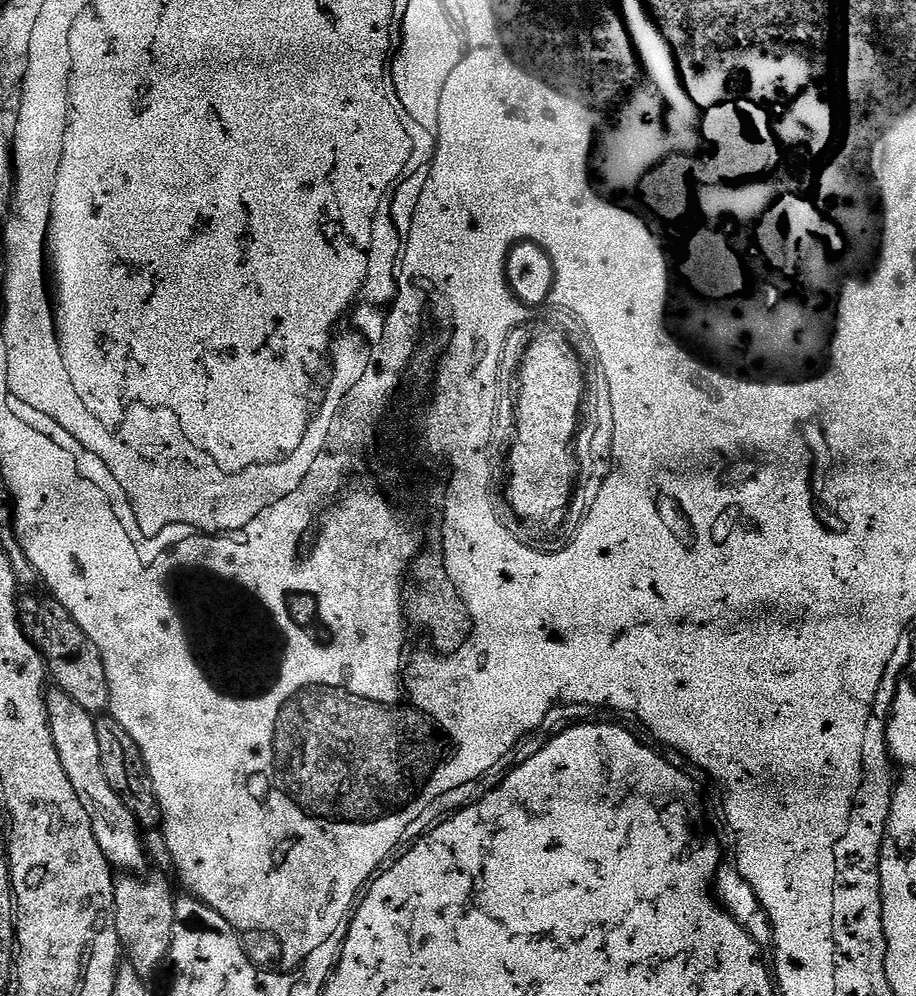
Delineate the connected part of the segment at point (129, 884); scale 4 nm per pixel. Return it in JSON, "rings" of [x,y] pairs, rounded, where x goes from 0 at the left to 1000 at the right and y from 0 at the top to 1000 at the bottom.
{"rings":[[[175,876],[162,879],[132,879],[124,894],[127,929],[134,959],[142,971],[158,982],[165,982],[180,971],[192,925],[192,904],[188,900],[187,886]]]}

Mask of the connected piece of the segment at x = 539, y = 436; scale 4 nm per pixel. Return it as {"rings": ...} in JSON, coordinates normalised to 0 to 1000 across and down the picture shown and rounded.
{"rings":[[[597,339],[590,341],[584,345],[585,349],[571,350],[570,360],[568,361],[568,372],[566,377],[566,397],[562,399],[562,438],[559,439],[558,449],[553,456],[552,467],[552,490],[555,488],[555,506],[572,522],[578,522],[581,526],[591,526],[598,532],[607,532],[616,522],[616,517],[620,514],[620,505],[627,502],[627,447],[623,444],[626,439],[624,418],[629,418],[629,398],[633,398],[633,372],[639,369],[632,358],[629,358],[623,352],[622,347],[609,342],[607,339]]]}

